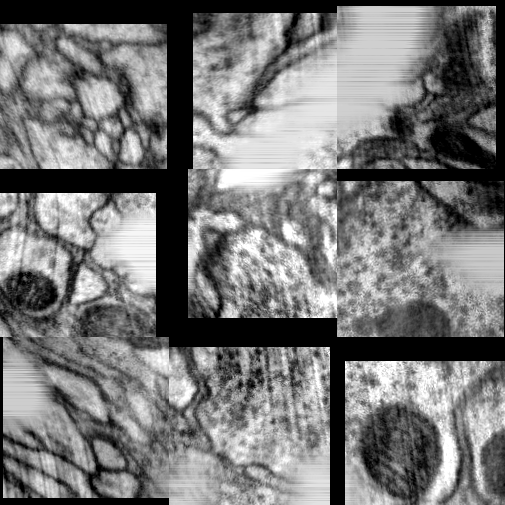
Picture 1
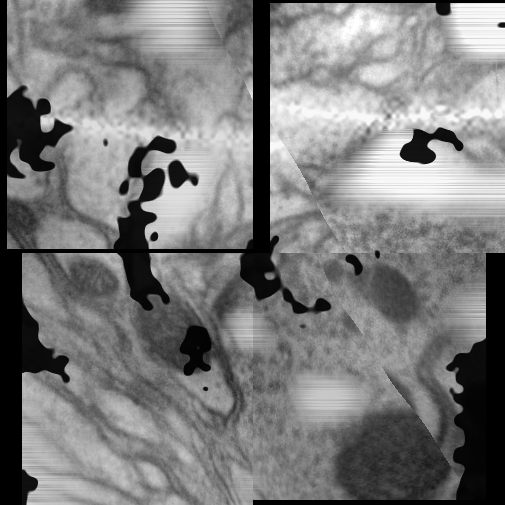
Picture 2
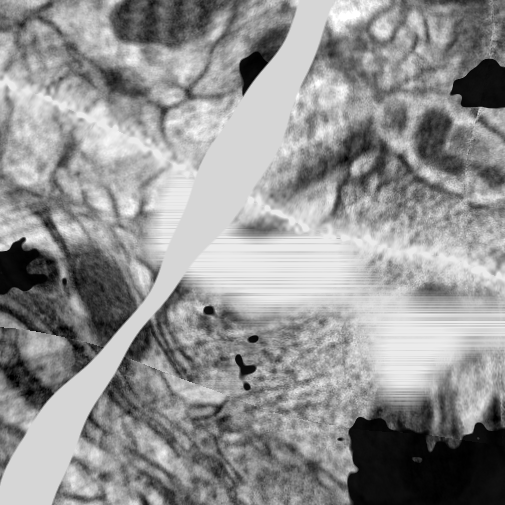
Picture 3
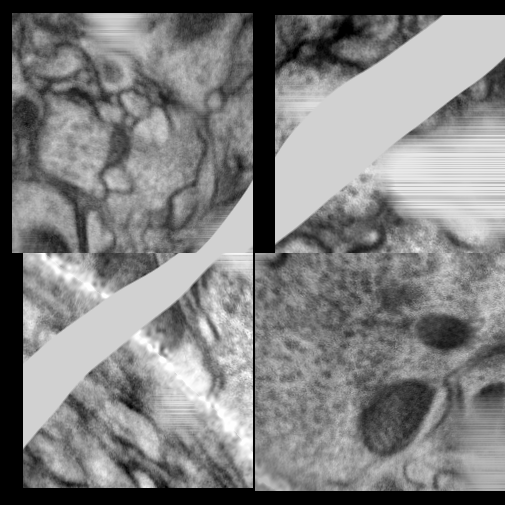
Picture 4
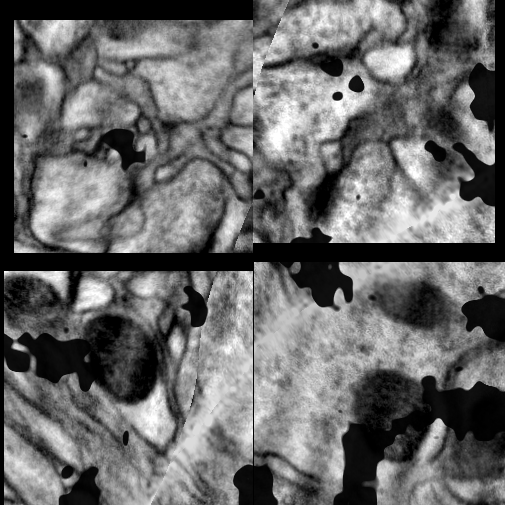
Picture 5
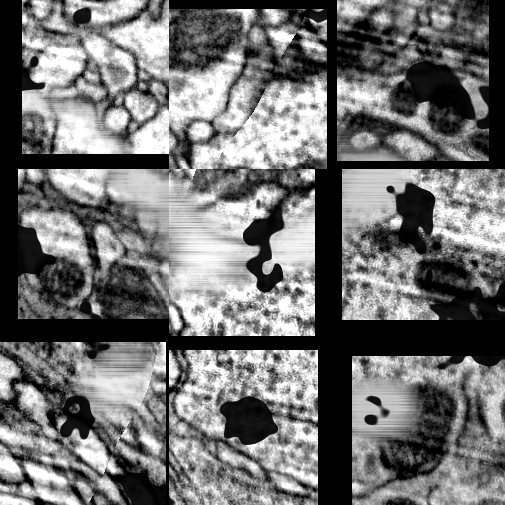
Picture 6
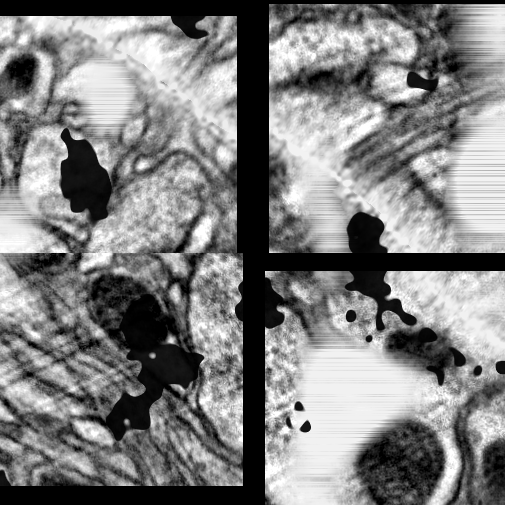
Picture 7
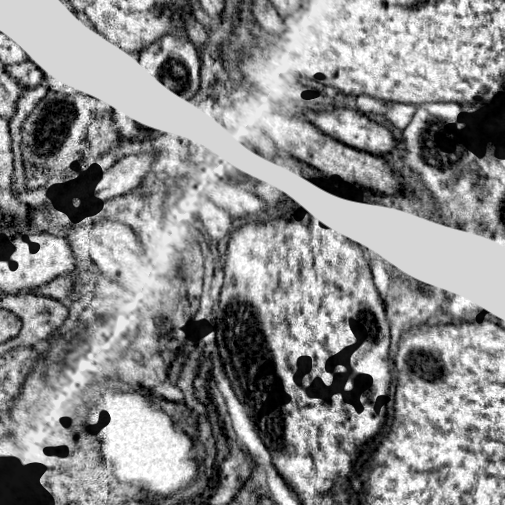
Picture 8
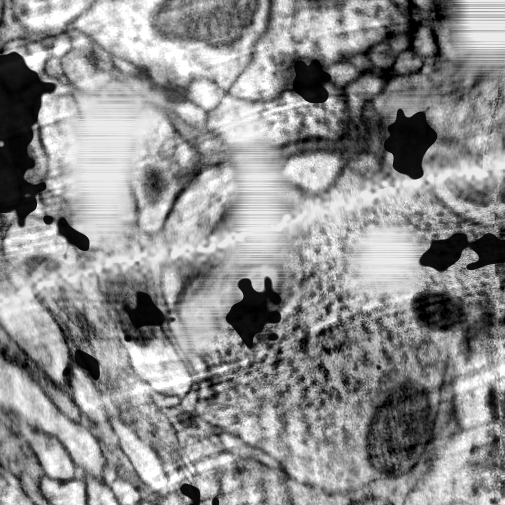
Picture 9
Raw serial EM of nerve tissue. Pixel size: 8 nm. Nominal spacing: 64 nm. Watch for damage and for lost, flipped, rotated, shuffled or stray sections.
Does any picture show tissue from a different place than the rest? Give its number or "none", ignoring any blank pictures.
8

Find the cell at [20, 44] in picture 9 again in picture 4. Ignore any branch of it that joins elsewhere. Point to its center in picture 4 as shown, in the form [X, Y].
[65, 62]

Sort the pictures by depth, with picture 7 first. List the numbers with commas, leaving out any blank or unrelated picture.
7, 5, 1, 2, 4, 6, 3, 9

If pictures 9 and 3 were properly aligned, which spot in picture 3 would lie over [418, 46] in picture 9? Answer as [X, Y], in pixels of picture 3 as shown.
[410, 25]

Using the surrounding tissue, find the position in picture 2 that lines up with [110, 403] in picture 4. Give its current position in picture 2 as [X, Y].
[112, 397]

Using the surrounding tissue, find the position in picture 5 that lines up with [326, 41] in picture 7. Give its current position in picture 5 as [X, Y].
[319, 23]

